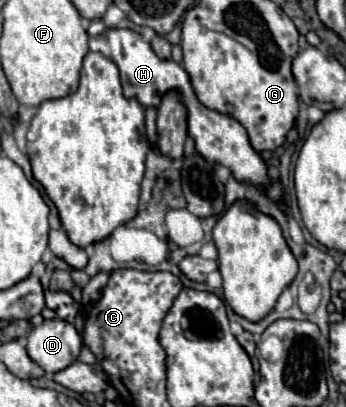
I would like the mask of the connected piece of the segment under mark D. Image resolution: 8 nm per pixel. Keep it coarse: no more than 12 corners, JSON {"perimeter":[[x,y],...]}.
{"perimeter":[[47,319],[27,337],[29,357],[57,373],[77,361],[75,325]]}

